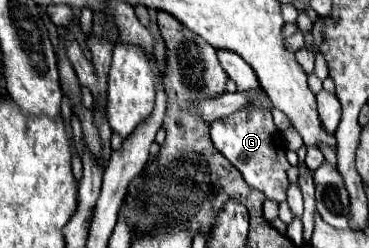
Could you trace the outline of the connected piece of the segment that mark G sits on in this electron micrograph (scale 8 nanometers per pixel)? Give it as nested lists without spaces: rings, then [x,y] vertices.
[[[248,108],[234,116],[226,116],[220,120],[214,120],[210,124],[210,136],[216,146],[216,150],[230,160],[234,168],[238,168],[244,176],[244,180],[266,194],[268,200],[284,202],[286,190],[288,190],[288,160],[286,160],[286,144],[282,144],[282,134],[272,122],[270,110],[260,108]]]

